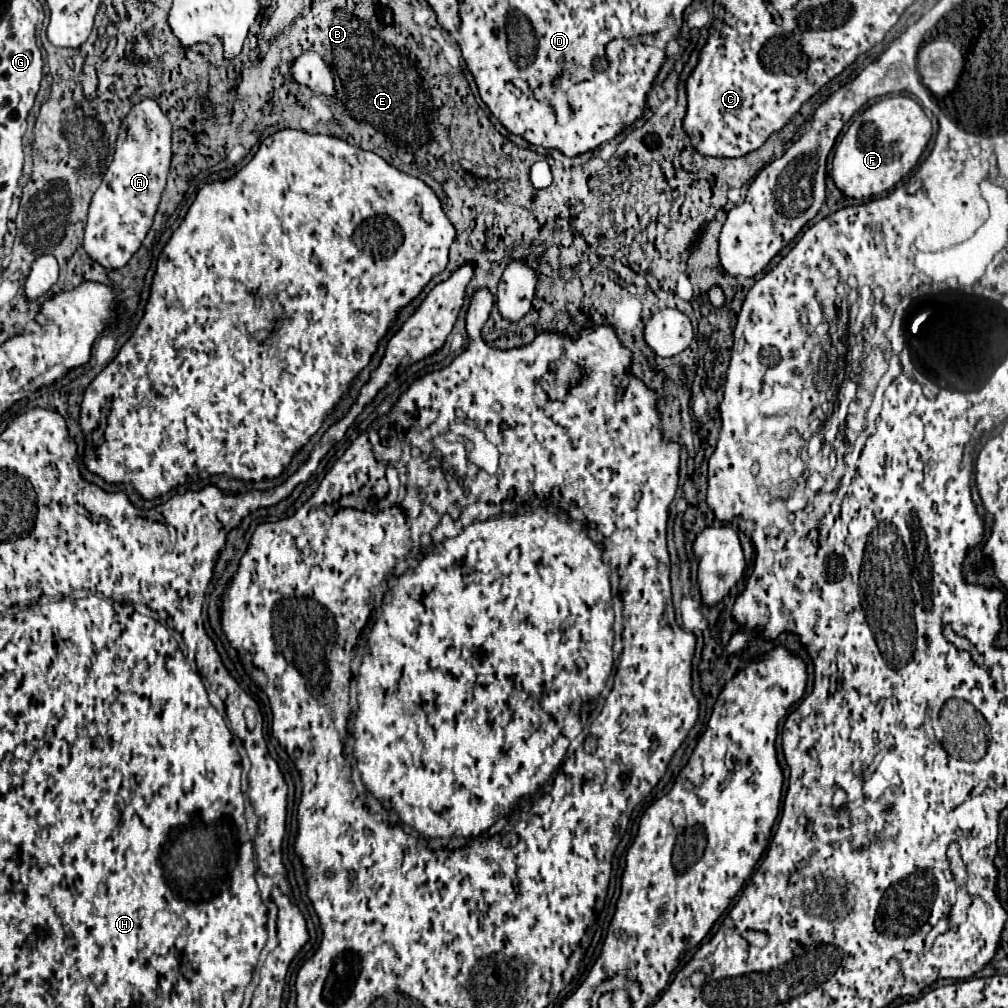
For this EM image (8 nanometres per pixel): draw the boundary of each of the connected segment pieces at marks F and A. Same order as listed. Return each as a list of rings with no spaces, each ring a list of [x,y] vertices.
[[[891,95],[879,99],[851,121],[849,129],[835,149],[831,177],[837,189],[845,197],[861,201],[889,191],[919,163],[919,157],[923,155],[931,133],[931,119],[913,97]]]
[[[155,99],[133,105],[121,121],[113,161],[89,207],[83,247],[105,269],[121,269],[141,247],[157,211],[171,165],[171,123]]]

